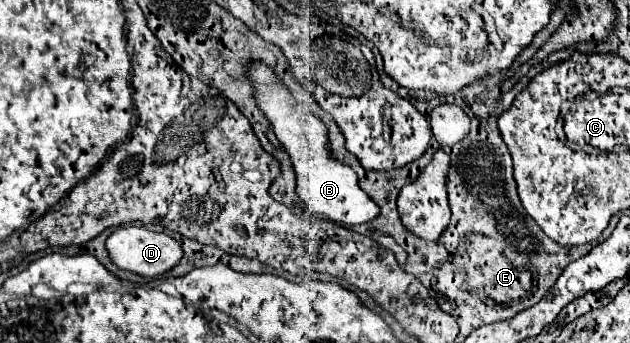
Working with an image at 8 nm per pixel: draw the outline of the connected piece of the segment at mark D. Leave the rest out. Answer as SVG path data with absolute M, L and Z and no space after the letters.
M136 225L116 229L108 237L106 249L108 249L110 259L120 269L126 269L126 271L132 271L132 273L138 273L138 275L146 275L146 277L154 277L154 275L162 275L162 273L170 271L184 257L180 243L176 239L172 239L170 235L148 231L148 229L136 227Z

